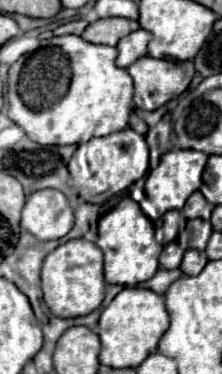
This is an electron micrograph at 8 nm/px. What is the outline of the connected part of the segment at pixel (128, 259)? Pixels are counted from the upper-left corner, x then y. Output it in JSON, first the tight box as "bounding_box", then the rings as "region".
{"bounding_box":[97,196,163,286],"region":[[[129,196],[123,198],[111,212],[99,220],[99,240],[97,246],[105,254],[105,280],[109,284],[135,286],[149,280],[159,270],[159,254],[163,247],[153,238],[153,224],[141,212],[139,204]]]}

